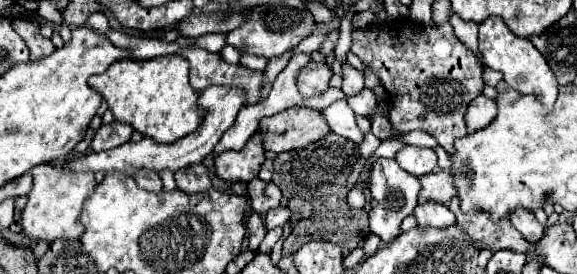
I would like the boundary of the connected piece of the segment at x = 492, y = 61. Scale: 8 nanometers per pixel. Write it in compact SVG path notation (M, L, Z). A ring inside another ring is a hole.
M489 17L479 25L479 51L489 69L503 73L503 79L507 85L511 85L513 89L525 95L527 93L537 95L539 101L545 105L545 109L549 109L555 103L559 93L559 83L553 71L549 69L547 61L543 59L543 55L539 55L539 51L529 39L521 39L513 35L501 17Z

